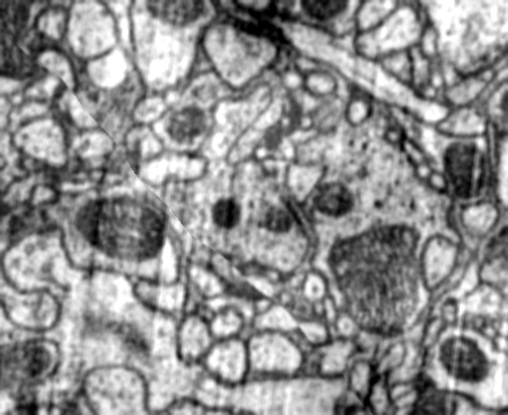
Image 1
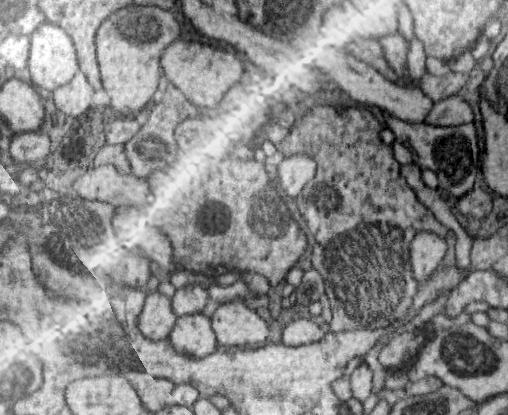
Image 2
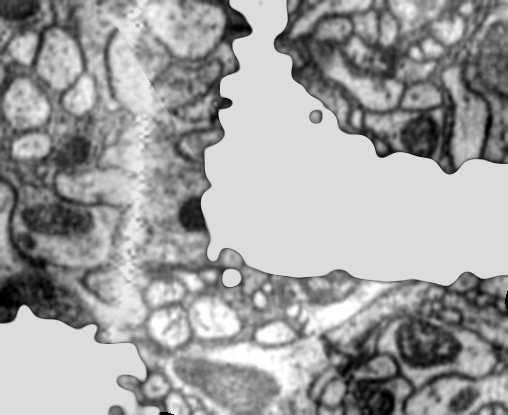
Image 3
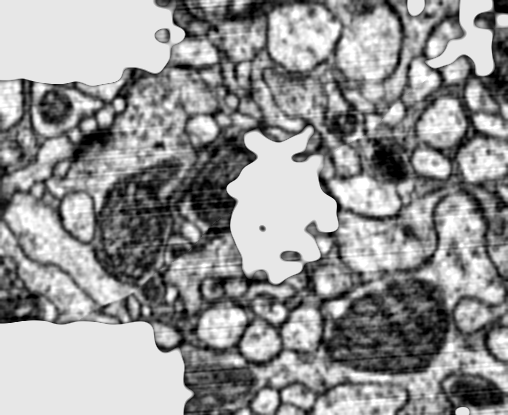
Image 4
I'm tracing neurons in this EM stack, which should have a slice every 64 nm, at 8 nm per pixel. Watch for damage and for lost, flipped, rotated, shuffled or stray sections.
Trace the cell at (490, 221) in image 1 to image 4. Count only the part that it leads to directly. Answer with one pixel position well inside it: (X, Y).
(6, 156)

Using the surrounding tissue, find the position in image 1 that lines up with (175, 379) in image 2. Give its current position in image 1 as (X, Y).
(207, 400)

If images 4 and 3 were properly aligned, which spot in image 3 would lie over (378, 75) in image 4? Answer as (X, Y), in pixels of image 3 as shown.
(130, 102)

